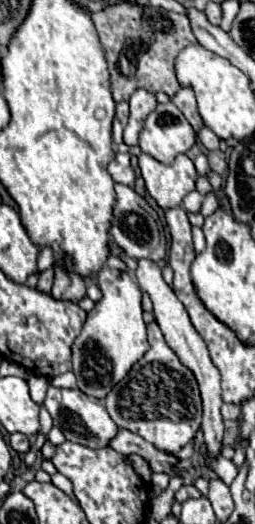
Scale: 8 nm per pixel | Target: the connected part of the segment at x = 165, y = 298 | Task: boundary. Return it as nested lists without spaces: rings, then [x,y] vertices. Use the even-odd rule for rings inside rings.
[[[139,258],[137,260],[137,270],[135,270],[139,288],[149,294],[151,302],[153,302],[153,314],[155,320],[165,336],[165,342],[171,346],[171,350],[179,356],[179,360],[183,362],[183,366],[187,366],[193,374],[195,380],[199,384],[199,392],[201,392],[201,400],[203,400],[203,422],[201,422],[201,430],[205,434],[205,444],[207,444],[207,452],[209,454],[219,454],[221,448],[221,438],[223,438],[223,420],[221,420],[221,384],[219,384],[219,370],[213,366],[209,354],[207,354],[207,346],[203,342],[203,338],[197,334],[197,330],[193,328],[189,314],[185,310],[185,306],[181,304],[181,300],[175,296],[175,292],[165,284],[163,276],[161,276],[161,268],[147,258]]]

